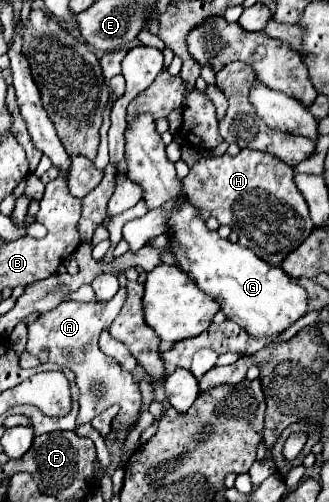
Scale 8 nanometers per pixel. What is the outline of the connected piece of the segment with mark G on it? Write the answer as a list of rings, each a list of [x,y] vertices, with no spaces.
[[[187,199],[185,205],[171,215],[169,235],[173,245],[171,253],[177,255],[177,265],[195,279],[199,289],[217,299],[227,319],[239,323],[251,337],[271,341],[307,315],[307,291],[299,287],[291,275],[281,267],[267,265],[267,261],[261,261],[251,249],[221,239],[217,231],[209,231],[199,217],[199,211]]]

